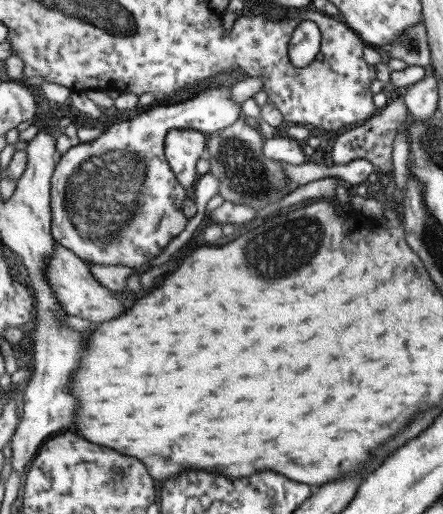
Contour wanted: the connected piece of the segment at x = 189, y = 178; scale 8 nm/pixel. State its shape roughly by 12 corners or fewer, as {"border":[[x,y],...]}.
{"border":[[171,129],[164,153],[178,183],[198,183],[207,135]]}

